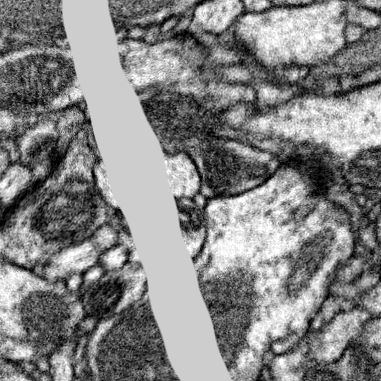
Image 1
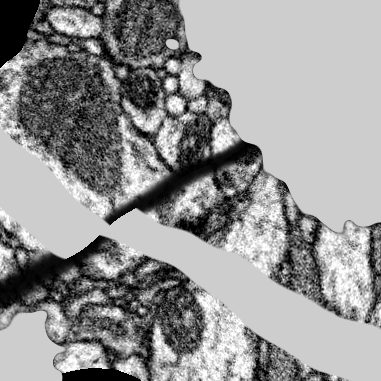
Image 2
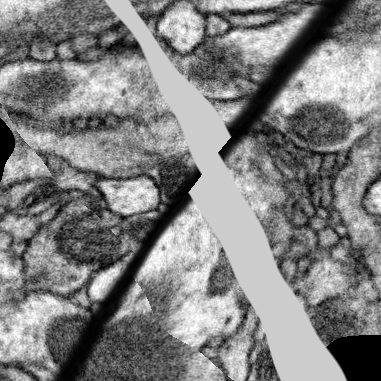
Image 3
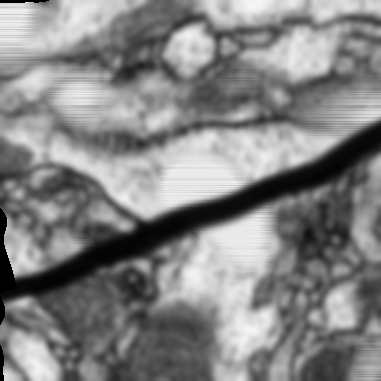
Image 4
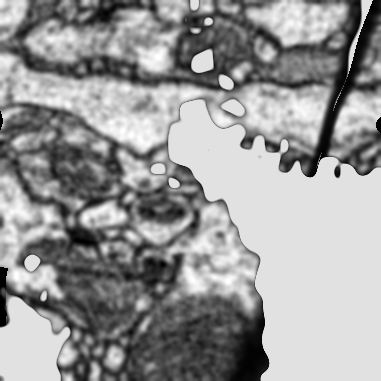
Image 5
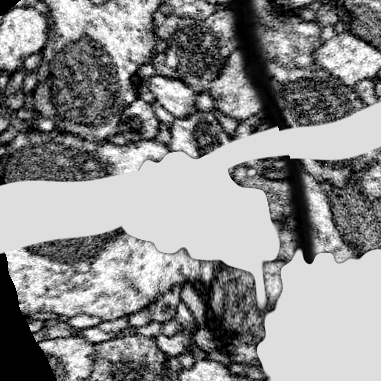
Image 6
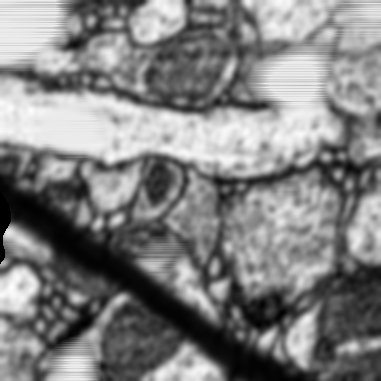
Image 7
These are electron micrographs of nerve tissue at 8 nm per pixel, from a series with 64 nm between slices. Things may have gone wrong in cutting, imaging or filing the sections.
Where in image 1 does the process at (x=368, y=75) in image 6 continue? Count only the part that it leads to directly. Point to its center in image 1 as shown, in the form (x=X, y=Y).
(x=219, y=13)

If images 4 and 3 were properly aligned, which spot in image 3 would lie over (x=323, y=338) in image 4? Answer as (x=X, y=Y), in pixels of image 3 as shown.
(x=313, y=305)

